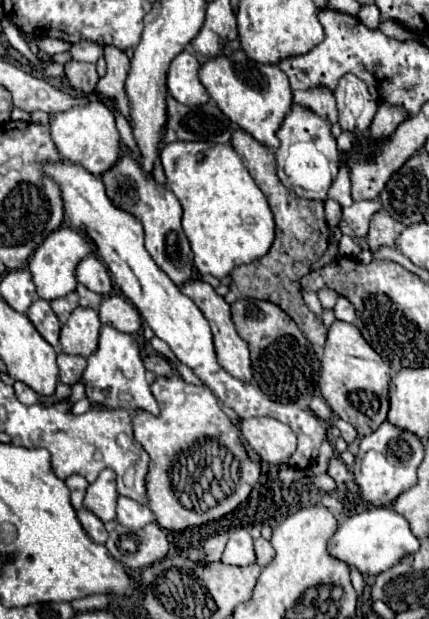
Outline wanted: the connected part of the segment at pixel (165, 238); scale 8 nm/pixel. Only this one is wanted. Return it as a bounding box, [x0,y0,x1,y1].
[102,156,192,286]

